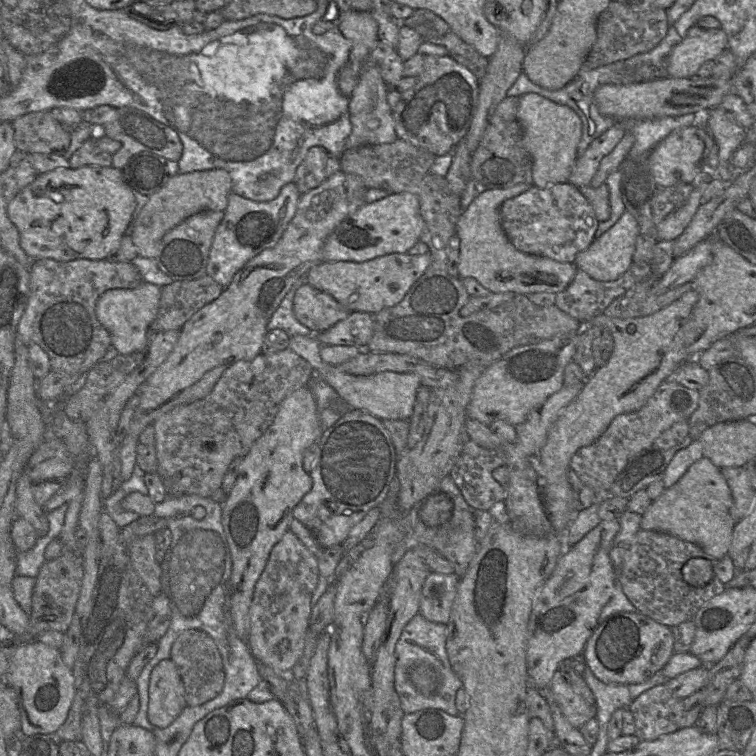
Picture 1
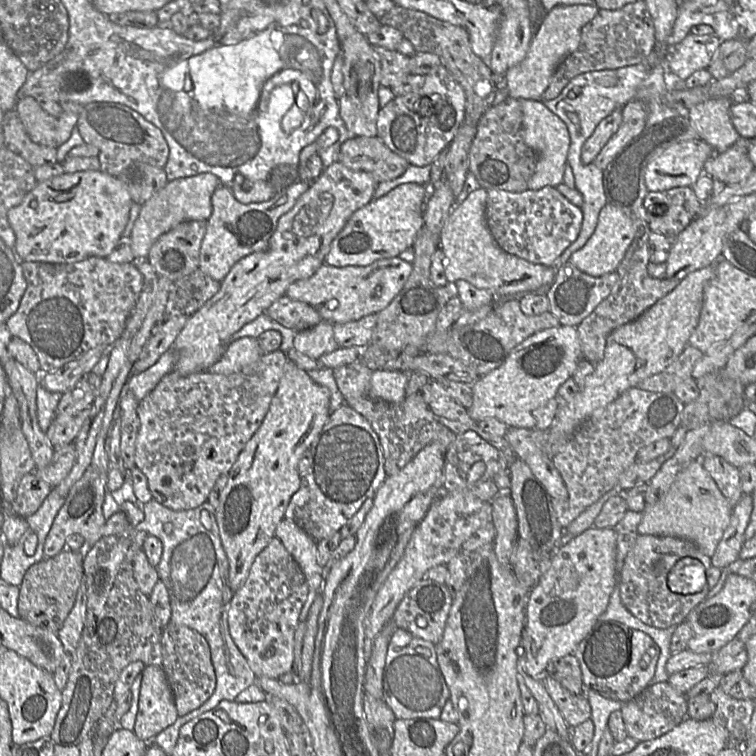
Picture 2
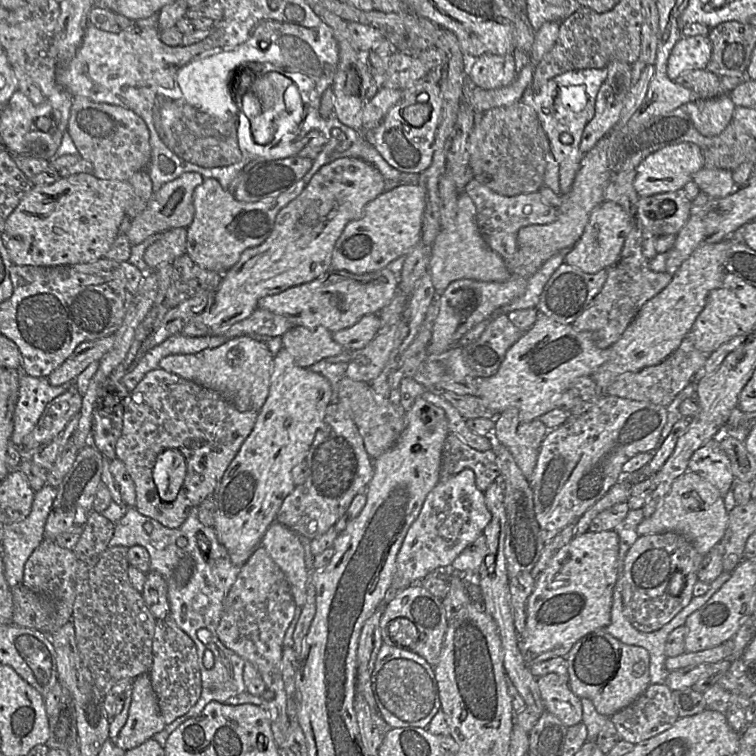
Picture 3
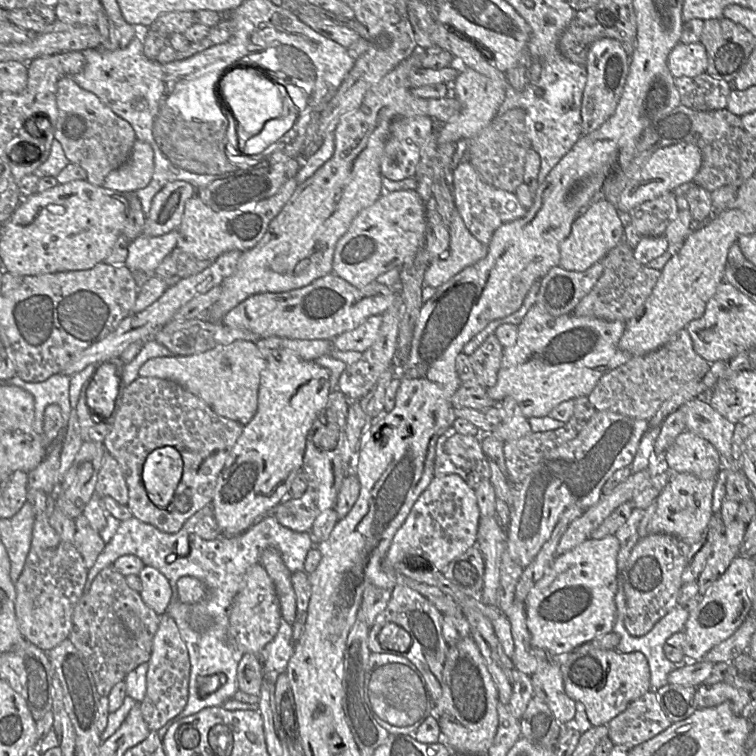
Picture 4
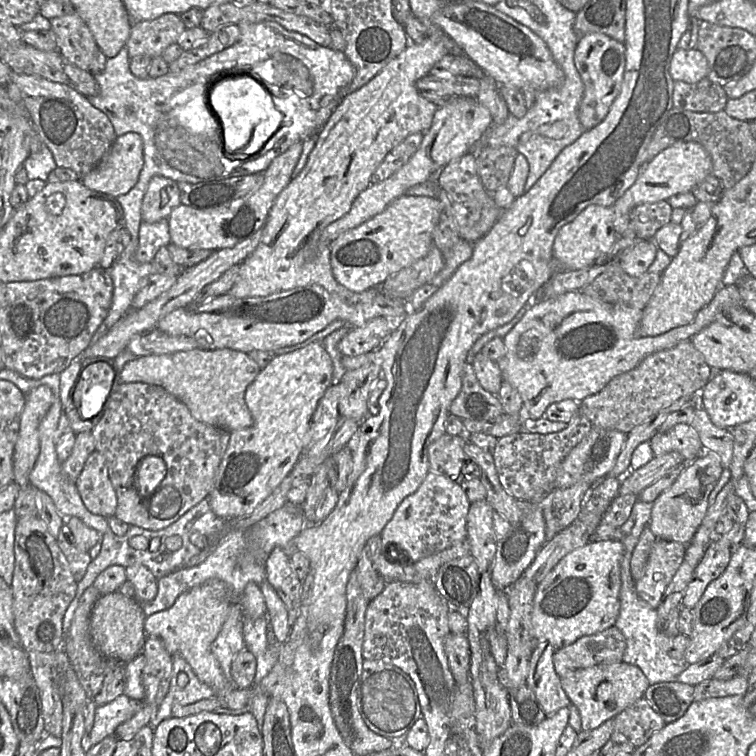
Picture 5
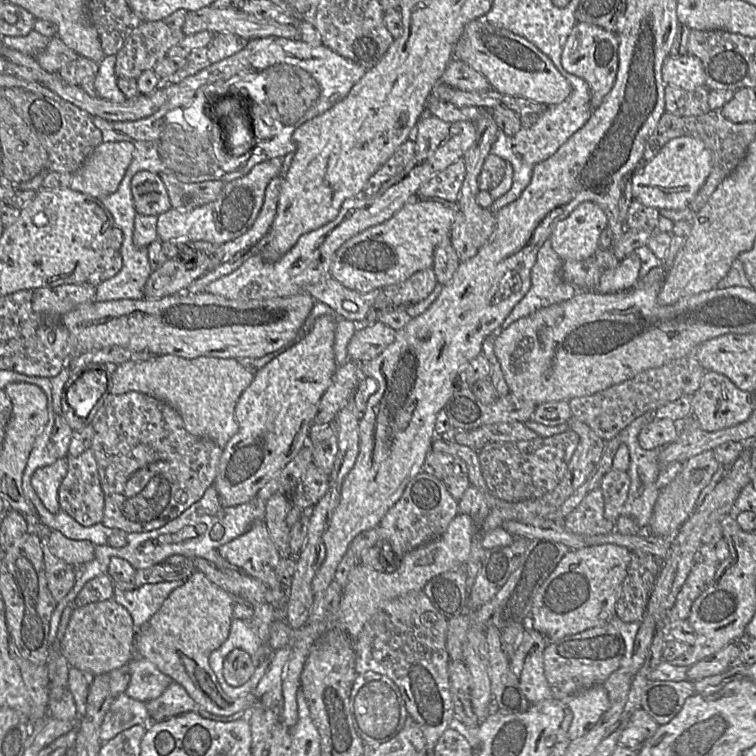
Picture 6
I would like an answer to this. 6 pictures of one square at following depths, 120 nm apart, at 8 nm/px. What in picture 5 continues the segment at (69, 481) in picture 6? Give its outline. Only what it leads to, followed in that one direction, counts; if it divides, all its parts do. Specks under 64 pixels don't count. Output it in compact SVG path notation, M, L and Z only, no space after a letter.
M97 451L87 458L75 481L76 489L86 509L105 518L114 516L117 495L108 475L105 458Z

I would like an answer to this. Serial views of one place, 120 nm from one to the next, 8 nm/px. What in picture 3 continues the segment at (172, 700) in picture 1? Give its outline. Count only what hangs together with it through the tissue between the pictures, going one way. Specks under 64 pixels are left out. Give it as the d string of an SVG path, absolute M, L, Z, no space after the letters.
M149 673L140 674L133 680L128 719L118 735L111 739L117 747L127 751L153 738L165 727Z

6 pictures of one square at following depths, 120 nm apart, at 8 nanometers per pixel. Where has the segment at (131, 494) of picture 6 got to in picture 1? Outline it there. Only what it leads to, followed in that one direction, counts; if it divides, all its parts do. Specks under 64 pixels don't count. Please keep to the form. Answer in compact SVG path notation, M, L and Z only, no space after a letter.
M291 349L274 354L260 353L253 360L239 360L230 365L203 399L178 406L153 422L158 461L158 475L171 495L210 497L221 487L230 463L243 456L276 417L283 400L295 390L310 385L315 377L311 365Z

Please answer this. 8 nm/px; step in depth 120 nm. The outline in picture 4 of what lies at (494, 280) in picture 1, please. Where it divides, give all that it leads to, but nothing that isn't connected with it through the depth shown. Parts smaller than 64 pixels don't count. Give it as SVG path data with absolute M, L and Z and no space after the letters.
M454 210L454 219L448 224L449 249L441 258L432 260L424 274L424 284L439 288L461 270L486 257L488 248L477 240L463 219Z

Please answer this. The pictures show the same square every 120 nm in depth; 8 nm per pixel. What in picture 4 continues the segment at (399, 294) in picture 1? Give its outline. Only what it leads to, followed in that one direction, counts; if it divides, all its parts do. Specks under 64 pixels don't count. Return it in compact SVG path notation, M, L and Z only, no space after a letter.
M331 272L302 288L249 296L221 320L227 327L249 330L260 339L280 338L333 340L351 331L373 315L383 315L395 300L395 289L376 280L357 288Z

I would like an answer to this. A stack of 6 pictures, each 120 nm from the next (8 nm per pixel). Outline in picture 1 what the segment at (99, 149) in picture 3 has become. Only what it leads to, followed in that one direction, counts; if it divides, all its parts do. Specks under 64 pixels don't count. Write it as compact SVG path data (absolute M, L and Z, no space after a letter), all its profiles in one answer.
M116 108L118 117L103 126L104 137L120 142L120 149L112 155L111 167L122 169L133 157L141 153L151 153L167 160L178 161L183 153L183 144L175 130L162 124L147 113L135 108Z

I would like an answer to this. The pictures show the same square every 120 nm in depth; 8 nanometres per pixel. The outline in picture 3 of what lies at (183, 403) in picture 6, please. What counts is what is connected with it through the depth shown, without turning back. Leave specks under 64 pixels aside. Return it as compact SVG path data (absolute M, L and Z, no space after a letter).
M238 336L196 354L168 355L161 359L159 368L217 392L240 412L258 412L269 394L273 358L264 343Z

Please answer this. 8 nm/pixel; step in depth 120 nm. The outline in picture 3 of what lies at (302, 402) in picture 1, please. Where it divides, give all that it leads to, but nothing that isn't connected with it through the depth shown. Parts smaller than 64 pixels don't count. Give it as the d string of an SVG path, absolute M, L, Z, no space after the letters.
M285 348L274 355L268 397L258 411L251 433L226 468L215 490L214 529L218 540L227 549L233 564L242 566L248 560L261 544L266 530L276 520L283 500L295 488L292 469L305 460L315 433L323 423L326 408L334 400L331 384L324 376L309 368L298 366Z

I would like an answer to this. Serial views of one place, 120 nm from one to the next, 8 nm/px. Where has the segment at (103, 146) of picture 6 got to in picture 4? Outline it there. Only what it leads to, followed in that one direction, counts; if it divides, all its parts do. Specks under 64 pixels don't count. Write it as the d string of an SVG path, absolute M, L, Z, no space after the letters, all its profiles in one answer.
M137 139L128 160L105 177L102 187L117 192L136 192L149 184L153 172L153 148Z

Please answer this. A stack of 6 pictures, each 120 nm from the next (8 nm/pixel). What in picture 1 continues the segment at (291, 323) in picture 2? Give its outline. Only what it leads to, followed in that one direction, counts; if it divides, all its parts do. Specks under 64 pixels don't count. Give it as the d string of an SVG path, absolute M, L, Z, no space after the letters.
M303 283L296 290L293 312L297 320L314 333L328 330L350 314L350 311L330 294L308 283Z

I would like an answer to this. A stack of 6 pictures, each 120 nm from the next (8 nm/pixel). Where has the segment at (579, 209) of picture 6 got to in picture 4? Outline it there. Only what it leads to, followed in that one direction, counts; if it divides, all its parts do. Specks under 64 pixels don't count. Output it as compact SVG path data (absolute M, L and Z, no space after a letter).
M603 199L581 215L572 225L569 236L560 246L559 265L568 271L583 272L605 256L624 239L623 215L607 199Z

